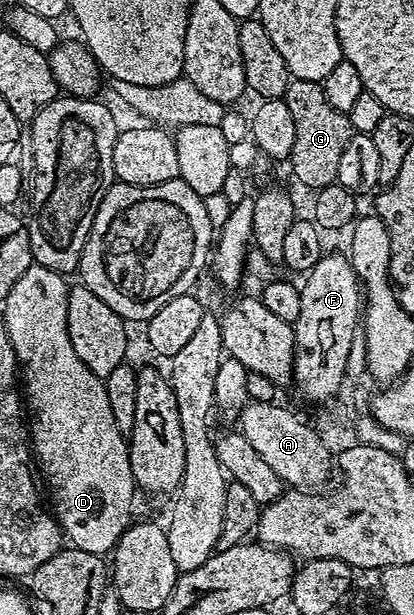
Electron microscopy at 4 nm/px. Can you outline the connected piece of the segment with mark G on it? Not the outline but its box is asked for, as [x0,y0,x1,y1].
[284,79,355,191]

